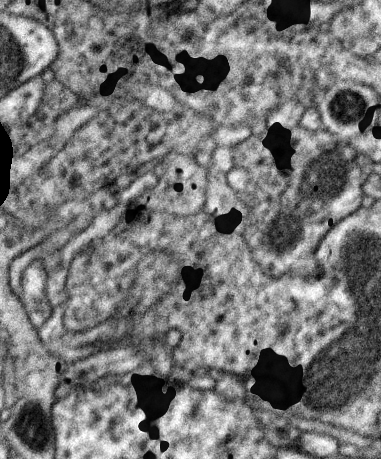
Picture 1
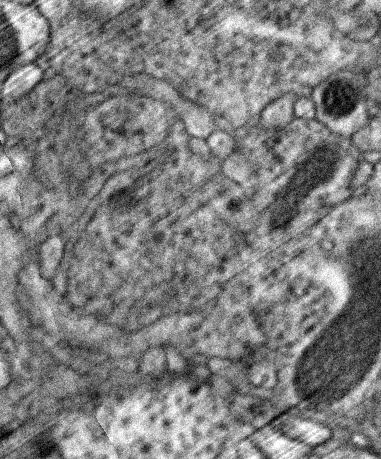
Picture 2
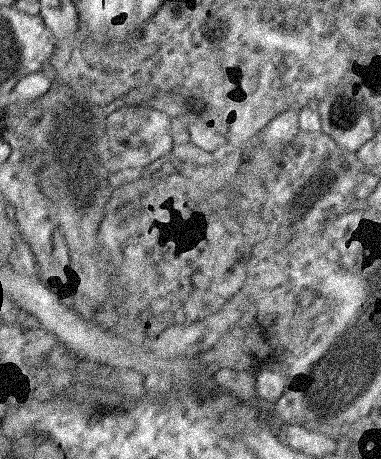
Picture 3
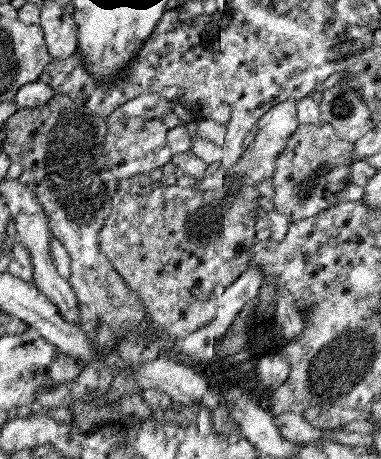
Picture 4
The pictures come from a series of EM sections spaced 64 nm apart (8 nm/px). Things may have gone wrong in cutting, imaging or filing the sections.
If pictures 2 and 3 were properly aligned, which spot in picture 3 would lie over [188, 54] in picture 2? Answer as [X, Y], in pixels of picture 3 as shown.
[194, 66]

